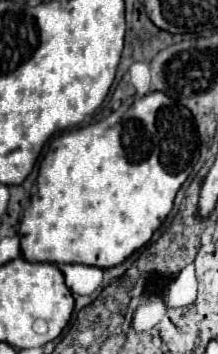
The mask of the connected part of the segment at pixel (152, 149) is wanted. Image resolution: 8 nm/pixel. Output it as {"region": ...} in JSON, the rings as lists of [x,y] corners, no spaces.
{"region":[[[160,91],[136,97],[116,125],[90,123],[52,139],[40,165],[38,191],[32,195],[20,221],[20,249],[26,261],[82,263],[100,269],[120,265],[150,241],[154,231],[172,211],[176,191],[192,173],[200,157],[200,139],[192,113]]]}

